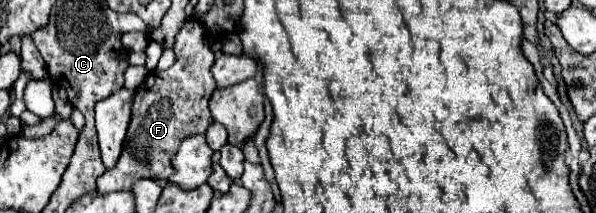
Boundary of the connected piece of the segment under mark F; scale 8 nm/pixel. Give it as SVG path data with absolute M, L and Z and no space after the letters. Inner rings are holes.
M186 20L184 22L180 34L176 36L174 50L176 50L178 62L174 66L170 66L168 70L152 70L148 74L148 80L144 80L136 88L134 104L132 104L132 120L130 120L128 134L126 134L126 140L124 140L122 156L120 156L118 164L114 166L114 170L104 172L96 180L96 188L98 188L100 194L110 194L110 192L116 192L116 190L130 190L132 182L138 182L142 178L154 178L154 180L166 182L170 178L170 174L174 174L172 158L178 152L180 142L190 134L204 134L208 130L208 126L212 124L208 100L210 100L210 96L216 88L216 82L210 74L210 66L214 64L214 54L208 46L206 32L198 20Z

